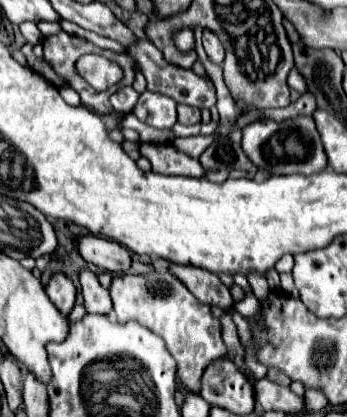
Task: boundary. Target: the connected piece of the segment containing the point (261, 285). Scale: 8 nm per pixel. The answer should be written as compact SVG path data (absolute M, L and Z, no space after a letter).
M248 274L248 282L250 282L250 286L252 286L254 296L256 296L260 302L268 300L270 286L268 286L268 282L266 282L264 276L260 276L260 274Z

